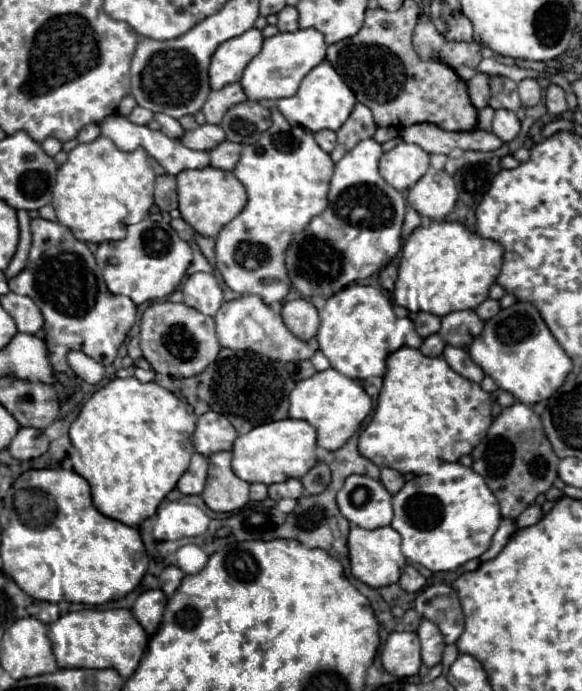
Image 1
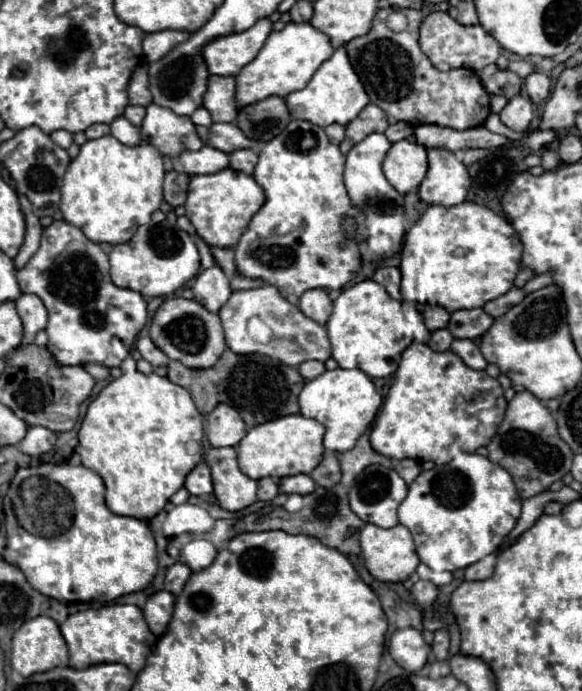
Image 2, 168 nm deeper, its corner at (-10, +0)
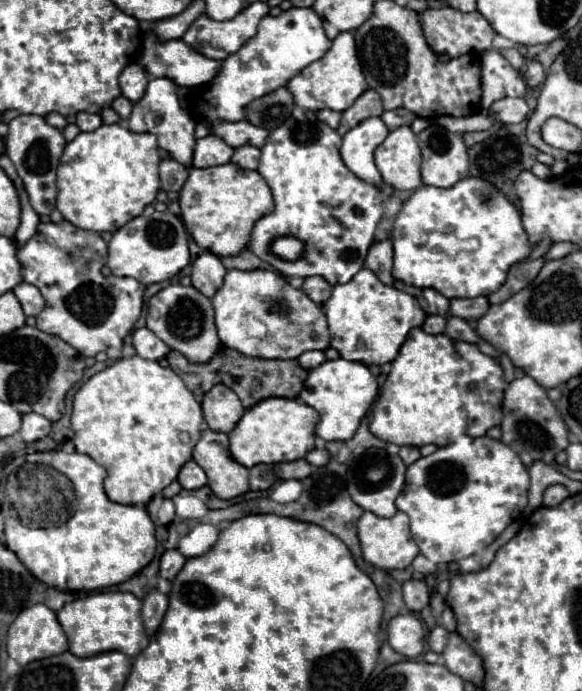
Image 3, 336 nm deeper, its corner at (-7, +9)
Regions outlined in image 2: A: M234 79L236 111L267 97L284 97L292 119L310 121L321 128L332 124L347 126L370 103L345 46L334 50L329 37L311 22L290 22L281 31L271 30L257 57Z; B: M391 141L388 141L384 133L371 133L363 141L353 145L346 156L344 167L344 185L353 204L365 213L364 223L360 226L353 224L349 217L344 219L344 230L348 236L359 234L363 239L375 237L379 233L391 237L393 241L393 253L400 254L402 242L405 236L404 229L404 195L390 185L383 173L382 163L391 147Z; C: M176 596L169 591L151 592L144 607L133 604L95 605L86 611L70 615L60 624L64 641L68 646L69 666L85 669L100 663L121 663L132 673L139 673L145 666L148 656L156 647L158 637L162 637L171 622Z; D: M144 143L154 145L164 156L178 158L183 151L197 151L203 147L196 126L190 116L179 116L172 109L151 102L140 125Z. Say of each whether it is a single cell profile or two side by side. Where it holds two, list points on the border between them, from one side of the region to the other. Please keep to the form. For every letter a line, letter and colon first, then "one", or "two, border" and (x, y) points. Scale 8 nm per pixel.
A: two, border (334, 50), (331, 56), (314, 72), (310, 79), (299, 90), (293, 90), (286, 98)
B: one
C: two, border (142, 608), (141, 612), (147, 627), (157, 637)
D: one

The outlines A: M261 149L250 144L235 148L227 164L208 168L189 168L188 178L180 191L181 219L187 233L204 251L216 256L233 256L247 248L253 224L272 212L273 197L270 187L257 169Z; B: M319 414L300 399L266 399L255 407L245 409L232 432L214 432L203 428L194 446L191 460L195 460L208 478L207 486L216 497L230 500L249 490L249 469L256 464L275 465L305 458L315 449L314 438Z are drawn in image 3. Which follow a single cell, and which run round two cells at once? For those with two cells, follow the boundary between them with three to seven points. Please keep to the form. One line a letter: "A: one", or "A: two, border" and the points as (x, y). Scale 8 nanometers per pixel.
A: two, border (230, 161), (243, 169), (254, 169), (256, 171)
B: two, border (227, 434), (229, 453), (237, 461), (249, 468)

